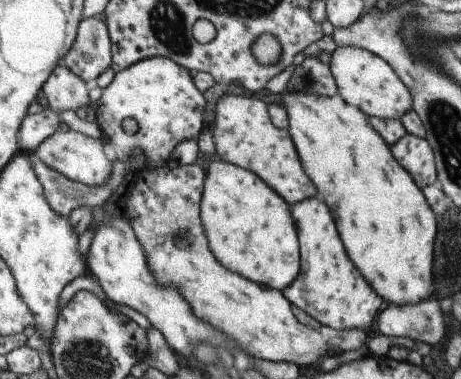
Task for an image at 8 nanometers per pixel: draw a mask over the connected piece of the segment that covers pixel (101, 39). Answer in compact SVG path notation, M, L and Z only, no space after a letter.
M94 16L89 19L81 19L75 30L74 42L62 58L65 67L73 75L76 75L82 82L92 85L101 73L111 67L111 44L105 23Z

